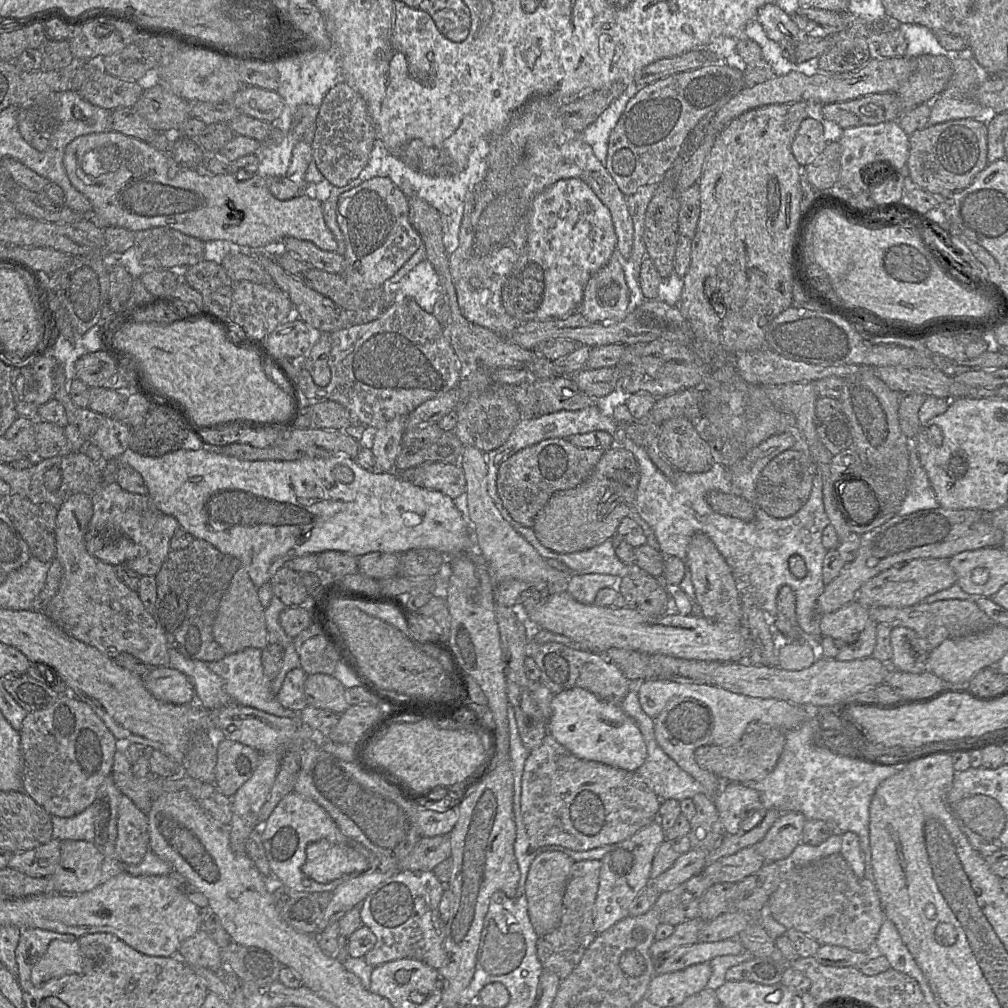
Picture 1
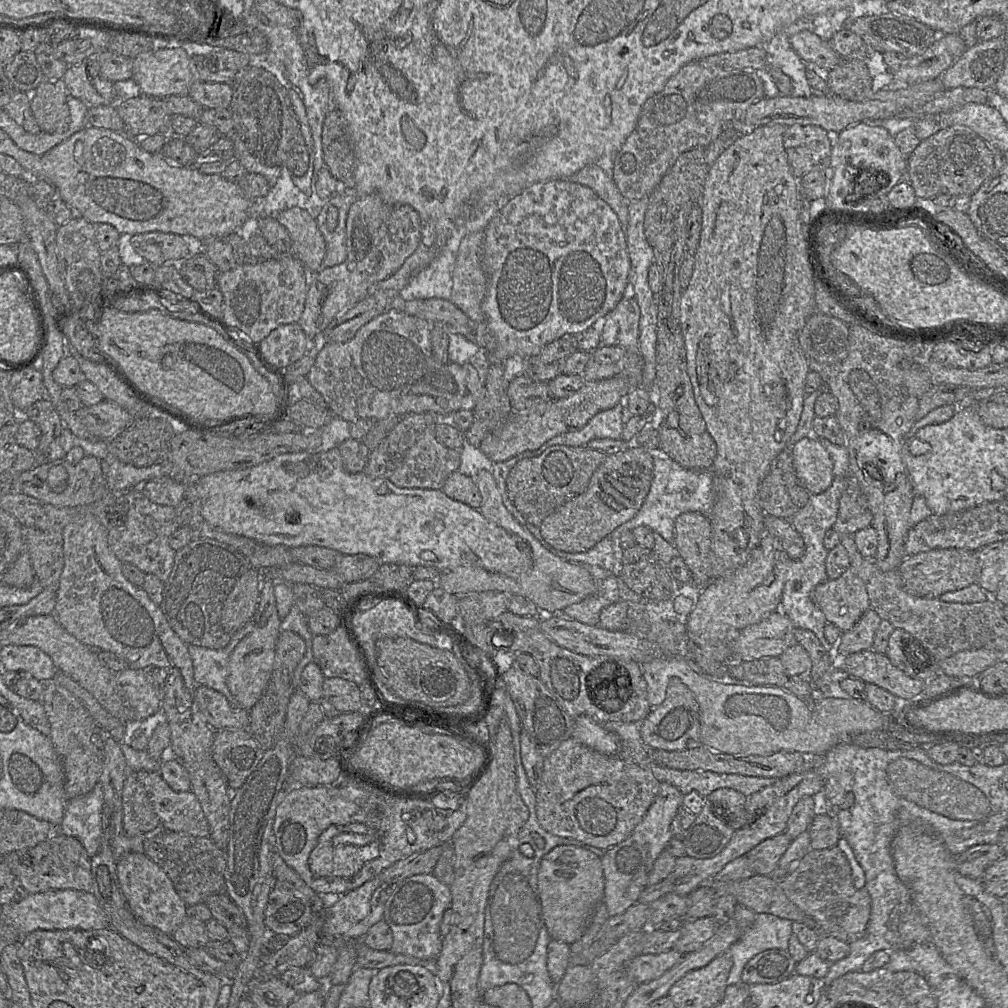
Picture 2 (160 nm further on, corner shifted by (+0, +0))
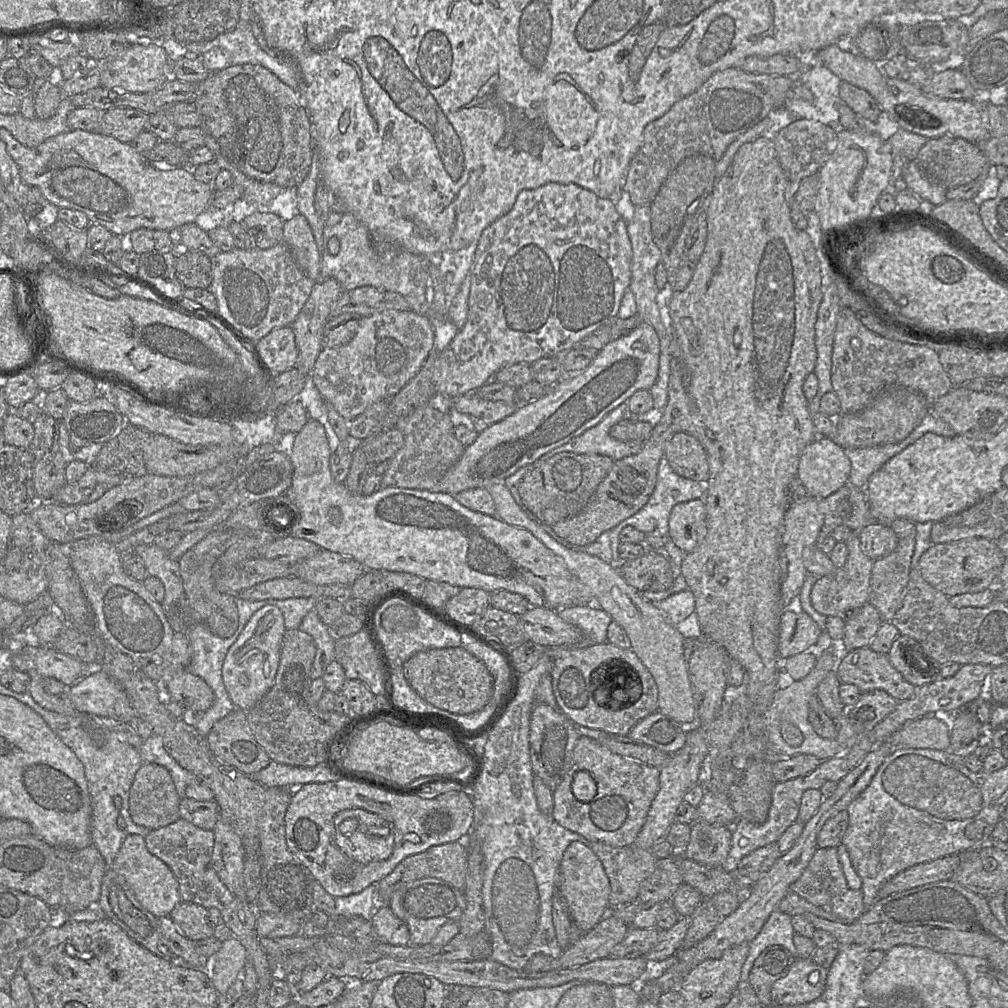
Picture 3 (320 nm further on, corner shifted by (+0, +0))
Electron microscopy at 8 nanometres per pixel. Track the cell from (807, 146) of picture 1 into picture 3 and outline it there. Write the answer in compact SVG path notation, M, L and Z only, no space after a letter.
M798 119L782 128L774 137L776 155L790 183L799 183L805 177L817 175L835 149L837 132L816 120Z

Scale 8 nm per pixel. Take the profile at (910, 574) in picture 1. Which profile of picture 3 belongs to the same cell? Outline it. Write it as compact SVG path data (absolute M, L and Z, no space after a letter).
M971 537L932 544L920 557L918 571L927 583L946 596L952 597L994 587L1003 563L1004 555L995 541Z

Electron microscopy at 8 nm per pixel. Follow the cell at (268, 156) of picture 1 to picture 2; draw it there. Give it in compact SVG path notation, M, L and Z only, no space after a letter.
M281 168L276 184L270 188L267 195L251 200L249 218L241 232L258 232L260 219L275 218L279 212L292 207L305 209L313 218L317 218L330 199L320 198L315 190L310 196L305 195L293 183L291 176L287 168Z

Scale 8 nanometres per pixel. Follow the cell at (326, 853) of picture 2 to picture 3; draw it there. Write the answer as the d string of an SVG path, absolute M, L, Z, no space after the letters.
M355 809L338 812L334 817L335 843L348 857L362 864L388 859L394 848L394 835L390 829L387 836L366 835L358 830L351 835L340 832L341 823L349 816L355 815Z

